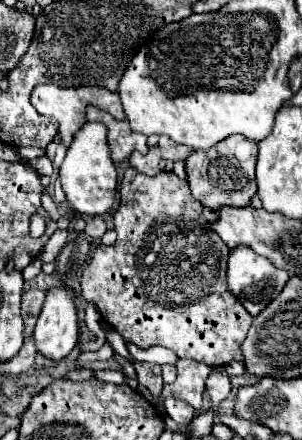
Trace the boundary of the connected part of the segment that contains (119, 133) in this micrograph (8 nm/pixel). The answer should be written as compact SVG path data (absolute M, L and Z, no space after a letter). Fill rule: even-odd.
M88 107L86 109L86 119L88 121L100 121L102 125L106 125L106 129L108 129L108 145L110 145L110 153L112 153L114 163L126 159L132 151L140 151L140 153L148 151L146 135L132 131L128 127L126 119L116 121L110 113L106 113L106 111L98 109L98 107Z

